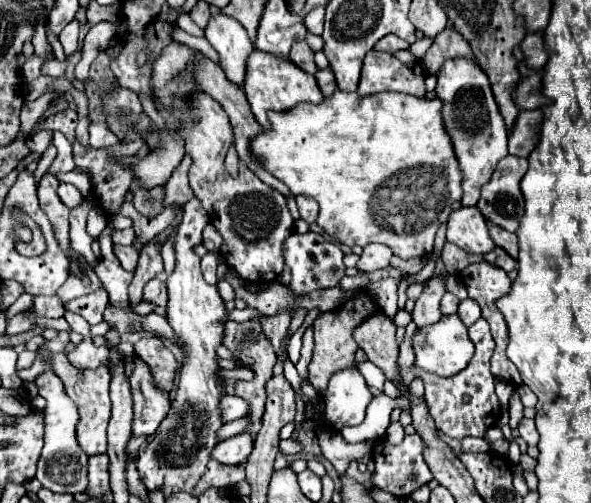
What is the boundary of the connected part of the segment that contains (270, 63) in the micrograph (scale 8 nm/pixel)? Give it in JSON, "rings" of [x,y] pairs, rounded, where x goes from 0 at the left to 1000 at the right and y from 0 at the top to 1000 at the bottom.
{"rings":[[[430,97],[420,109],[416,121],[416,153],[413,153],[413,185],[416,197],[426,213],[426,225],[433,233],[433,241],[453,256],[453,233],[450,225],[457,217],[464,221],[484,221],[501,205],[511,201],[528,201],[528,205],[541,205],[548,197],[548,189],[541,185],[541,173],[531,157],[531,149],[511,145],[511,137],[504,129],[497,129],[491,117],[477,117],[464,105],[447,105],[440,97]]]}

